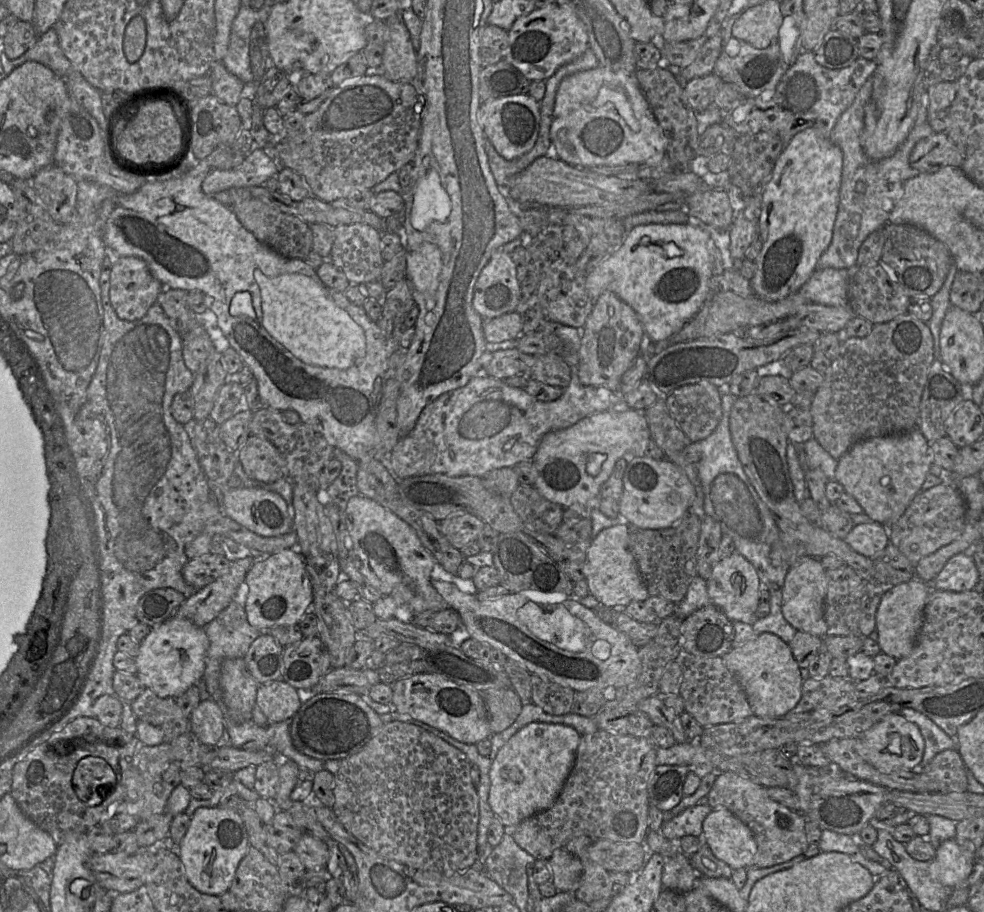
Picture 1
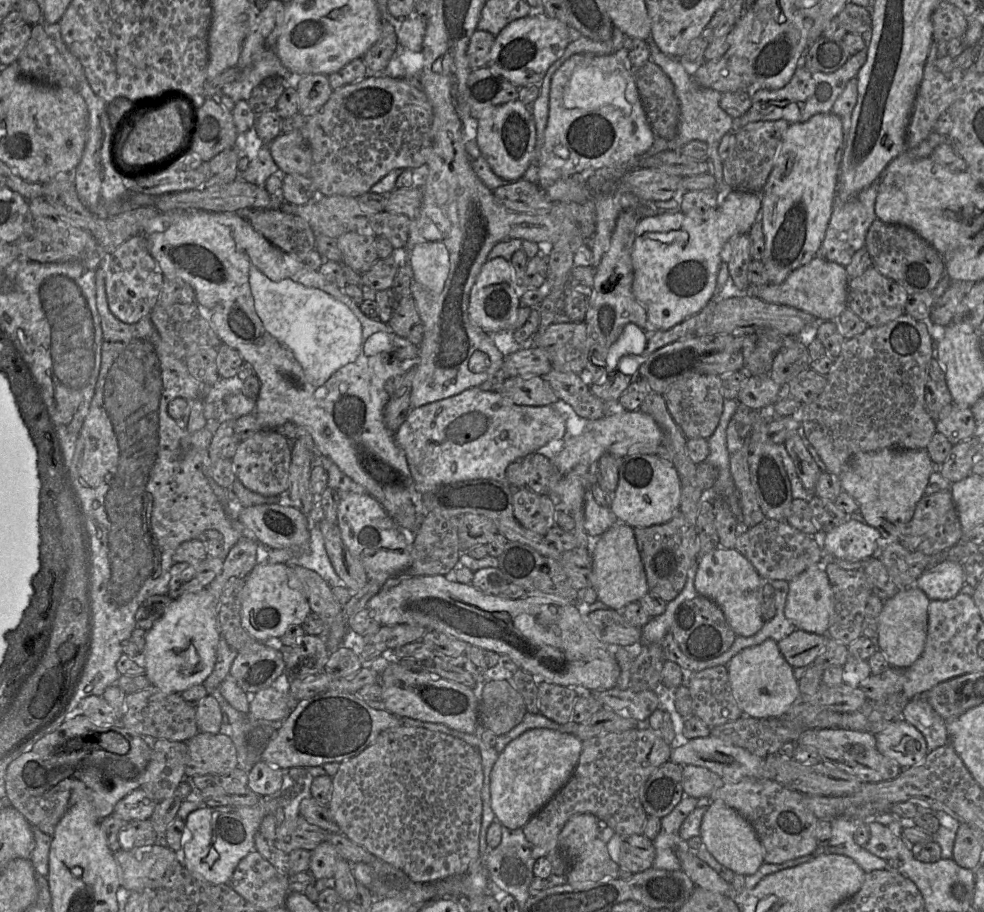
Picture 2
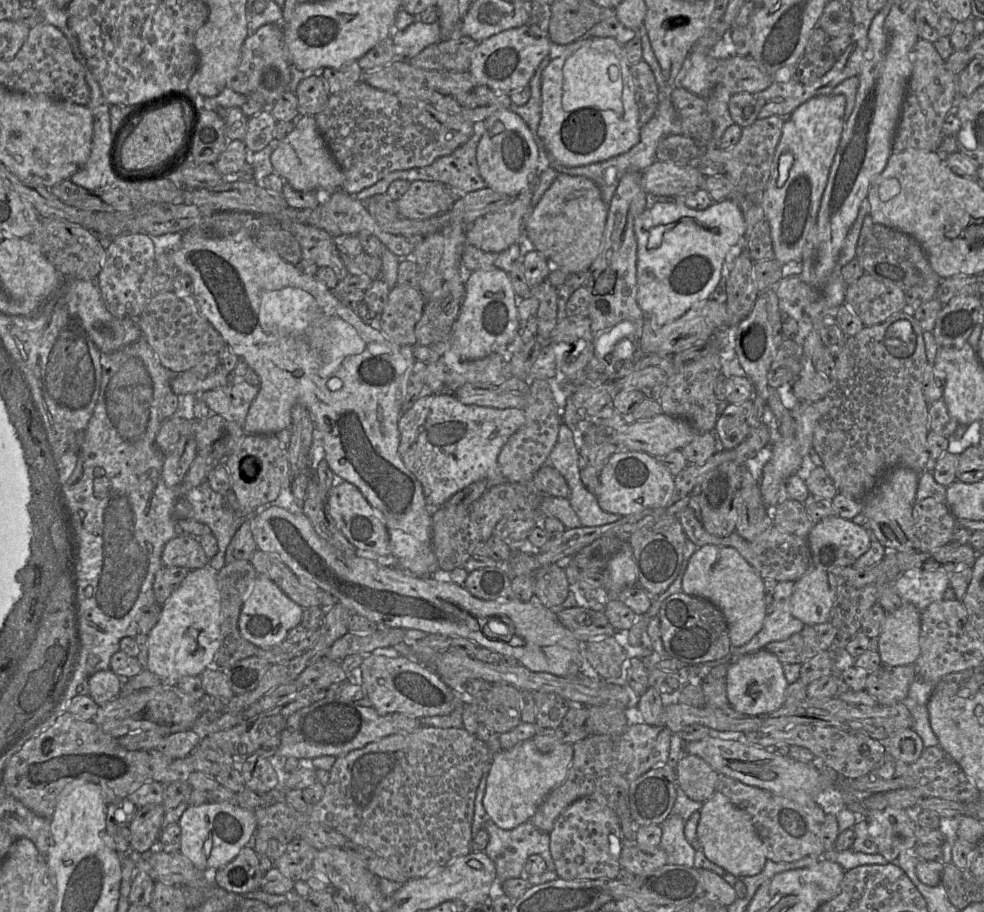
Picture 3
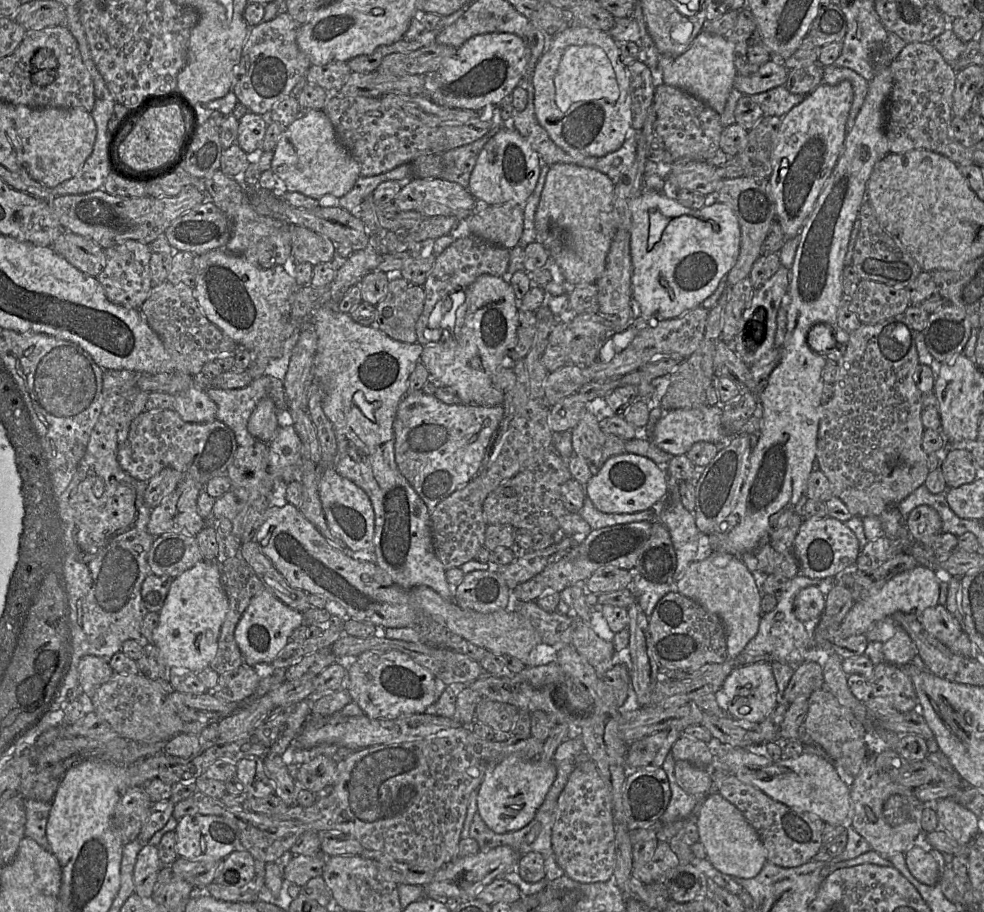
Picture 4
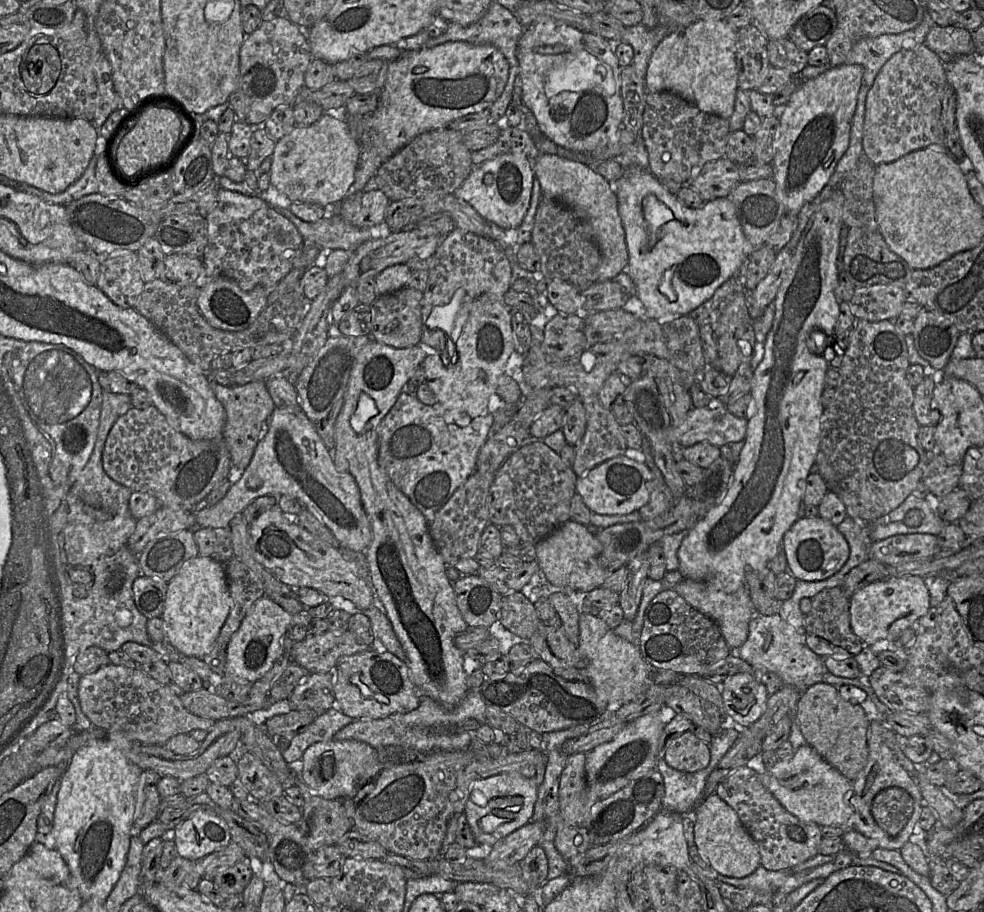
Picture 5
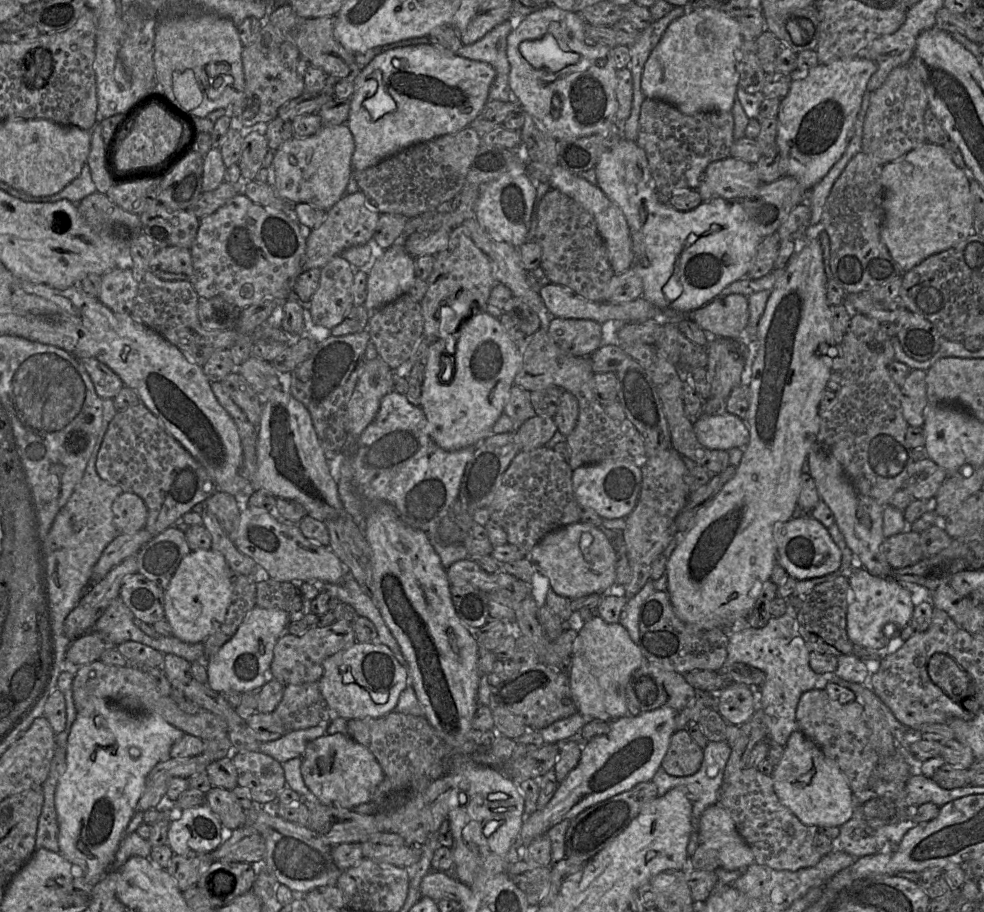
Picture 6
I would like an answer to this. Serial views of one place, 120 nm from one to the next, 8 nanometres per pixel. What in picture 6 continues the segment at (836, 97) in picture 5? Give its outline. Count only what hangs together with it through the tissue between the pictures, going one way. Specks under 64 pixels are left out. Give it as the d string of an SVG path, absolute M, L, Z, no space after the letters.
M855 56L831 63L820 63L808 72L799 72L796 69L790 73L793 78L790 91L781 99L777 114L777 146L783 163L783 173L794 177L804 190L809 192L828 173L848 147L854 135L855 121L868 81L876 70L875 62Z

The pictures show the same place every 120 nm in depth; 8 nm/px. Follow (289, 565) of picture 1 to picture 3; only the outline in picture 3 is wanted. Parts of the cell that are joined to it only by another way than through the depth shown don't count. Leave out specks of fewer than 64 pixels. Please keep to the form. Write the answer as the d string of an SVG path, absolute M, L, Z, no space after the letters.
M259 575L241 609L238 627L241 636L263 649L285 641L289 630L301 624L303 608L290 599L272 580Z

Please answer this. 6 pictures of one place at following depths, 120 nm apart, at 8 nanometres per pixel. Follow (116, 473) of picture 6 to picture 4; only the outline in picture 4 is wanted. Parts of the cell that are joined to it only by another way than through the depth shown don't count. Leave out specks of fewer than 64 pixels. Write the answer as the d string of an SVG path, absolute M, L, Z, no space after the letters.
M174 409L144 411L134 418L126 440L119 446L118 462L126 473L139 481L148 482L163 469L171 467L180 471L183 477L190 477L205 487L211 479L227 475L238 447L233 430L219 419L190 423L184 421Z

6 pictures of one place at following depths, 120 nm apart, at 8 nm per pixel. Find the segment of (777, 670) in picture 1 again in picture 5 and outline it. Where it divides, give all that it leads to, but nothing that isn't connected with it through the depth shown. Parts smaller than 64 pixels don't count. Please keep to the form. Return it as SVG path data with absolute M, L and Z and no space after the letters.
M754 673L732 675L720 689L727 715L742 727L750 727L766 710L769 693Z

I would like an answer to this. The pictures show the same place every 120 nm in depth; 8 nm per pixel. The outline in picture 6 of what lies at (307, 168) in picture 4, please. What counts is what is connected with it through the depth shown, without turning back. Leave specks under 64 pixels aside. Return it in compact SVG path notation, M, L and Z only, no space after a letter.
M346 124L322 125L317 133L307 138L293 136L274 151L273 187L277 195L290 204L308 203L327 211L345 195L347 184L352 178L351 160L354 150L354 138Z

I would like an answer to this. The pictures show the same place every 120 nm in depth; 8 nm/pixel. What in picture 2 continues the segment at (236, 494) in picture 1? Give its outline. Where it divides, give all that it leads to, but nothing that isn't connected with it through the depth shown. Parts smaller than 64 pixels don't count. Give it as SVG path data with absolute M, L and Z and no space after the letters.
M260 504L240 507L238 519L247 529L247 533L268 549L283 549L292 552L302 552L308 549L309 521L306 515L293 506Z

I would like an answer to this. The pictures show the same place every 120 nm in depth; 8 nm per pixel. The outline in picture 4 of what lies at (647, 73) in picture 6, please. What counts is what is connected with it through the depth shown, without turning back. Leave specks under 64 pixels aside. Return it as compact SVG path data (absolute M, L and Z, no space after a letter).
M703 29L682 55L672 58L660 54L658 79L663 84L682 89L702 100L719 115L724 111L737 76L734 44L726 36Z

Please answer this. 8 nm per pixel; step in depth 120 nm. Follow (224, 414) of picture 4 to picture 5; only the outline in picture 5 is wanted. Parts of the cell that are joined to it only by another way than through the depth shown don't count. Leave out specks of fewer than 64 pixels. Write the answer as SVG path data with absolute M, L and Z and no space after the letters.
M213 379L210 387L225 408L227 415L223 438L230 450L233 466L245 470L250 464L255 449L266 435L270 417L276 406L266 386L266 380L249 382L241 386L222 386Z

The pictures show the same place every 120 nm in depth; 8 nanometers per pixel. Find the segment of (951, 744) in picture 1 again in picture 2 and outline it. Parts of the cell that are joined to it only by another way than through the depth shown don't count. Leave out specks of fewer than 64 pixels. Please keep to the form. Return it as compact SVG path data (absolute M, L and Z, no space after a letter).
M922 696L909 700L902 712L902 718L915 726L927 743L927 754L949 743L946 721Z

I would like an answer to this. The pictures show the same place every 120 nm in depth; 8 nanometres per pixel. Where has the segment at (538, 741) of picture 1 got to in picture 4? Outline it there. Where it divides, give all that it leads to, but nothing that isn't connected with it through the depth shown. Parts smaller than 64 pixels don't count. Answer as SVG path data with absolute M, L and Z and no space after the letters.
M509 756L485 774L479 786L477 813L487 827L497 834L518 831L532 821L555 781L556 774L553 761L540 758L527 761Z

